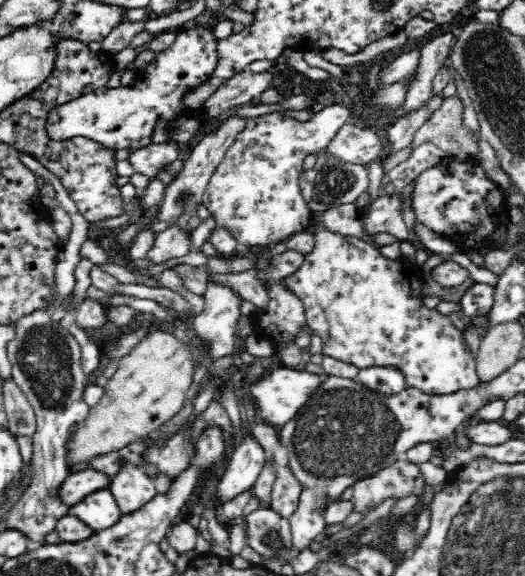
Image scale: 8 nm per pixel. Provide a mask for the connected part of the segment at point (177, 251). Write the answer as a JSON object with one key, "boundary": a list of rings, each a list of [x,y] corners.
{"boundary":[[[179,227],[156,232],[152,247],[146,255],[146,260],[152,265],[166,263],[170,259],[184,257],[190,249],[190,233],[185,233]]]}

